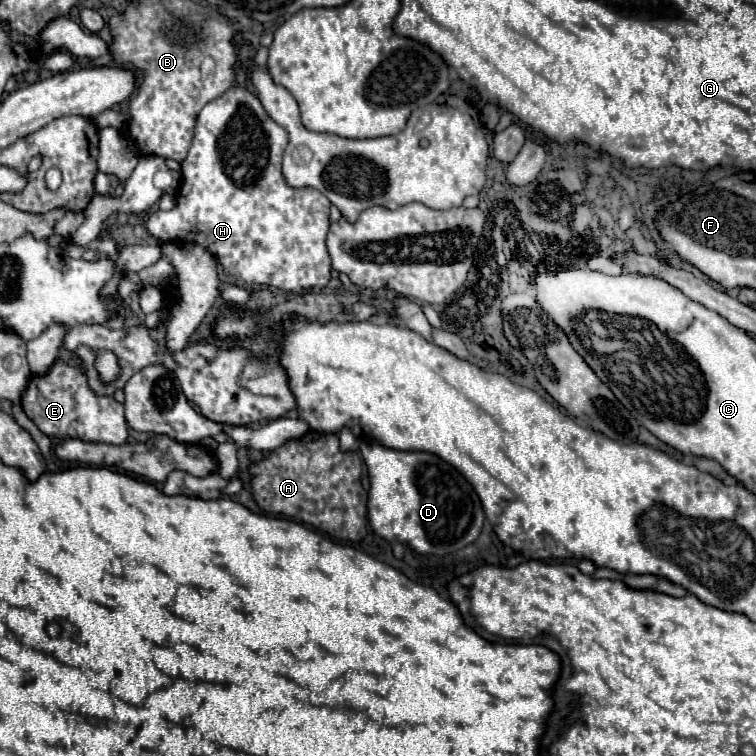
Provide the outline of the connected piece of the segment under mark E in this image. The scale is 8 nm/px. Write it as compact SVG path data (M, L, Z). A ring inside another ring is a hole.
M56 360L46 374L30 376L22 394L22 410L46 434L58 438L82 438L90 442L124 444L128 440L128 424L124 418L124 404L114 396L98 396L90 390L88 378L78 366Z

